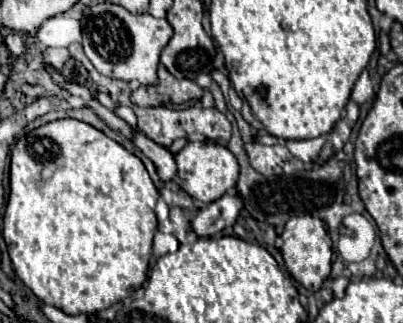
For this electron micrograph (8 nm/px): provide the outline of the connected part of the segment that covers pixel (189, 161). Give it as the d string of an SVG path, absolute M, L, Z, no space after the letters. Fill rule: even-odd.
M188 142L176 154L176 164L178 164L178 178L182 180L182 190L190 194L194 200L200 200L206 204L218 200L222 194L234 188L238 180L238 160L226 146L220 146L220 144Z

